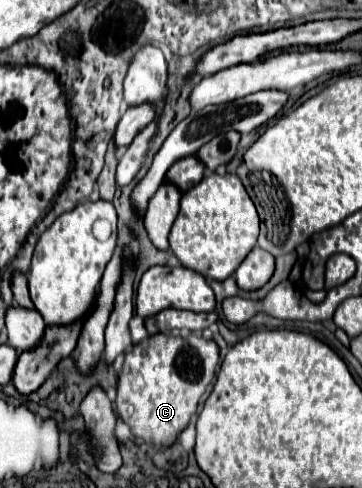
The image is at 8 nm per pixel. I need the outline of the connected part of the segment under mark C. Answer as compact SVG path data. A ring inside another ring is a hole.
M172 334L144 338L126 352L116 384L118 414L132 428L136 438L142 438L146 444L170 446L196 412L200 396L214 378L216 364L218 344L214 340L196 334L190 334L188 338Z

